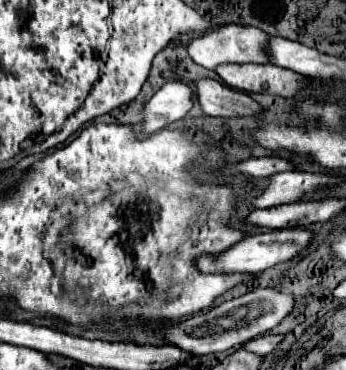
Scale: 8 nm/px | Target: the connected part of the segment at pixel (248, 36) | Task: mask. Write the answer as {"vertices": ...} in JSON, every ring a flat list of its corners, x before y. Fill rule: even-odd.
{"vertices":[[227,24,217,32,211,32,193,40,187,46,187,50,189,50,189,56,207,70,215,70,219,64,247,64,247,62,269,64,271,56,267,56,267,40,269,36,259,28,253,28,253,26,243,28,237,24]]}

